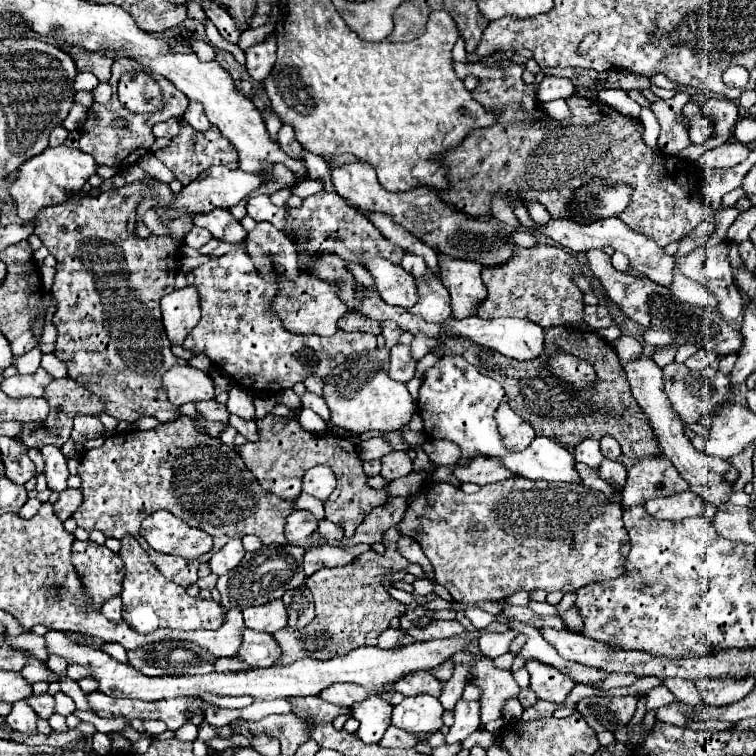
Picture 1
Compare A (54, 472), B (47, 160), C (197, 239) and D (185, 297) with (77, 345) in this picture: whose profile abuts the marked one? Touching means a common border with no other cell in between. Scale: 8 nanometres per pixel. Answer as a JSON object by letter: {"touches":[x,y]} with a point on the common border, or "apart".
{"A":"apart","B":{"touches":[51,204]},"C":{"touches":[185,235]},"D":{"touches":[161,317]}}

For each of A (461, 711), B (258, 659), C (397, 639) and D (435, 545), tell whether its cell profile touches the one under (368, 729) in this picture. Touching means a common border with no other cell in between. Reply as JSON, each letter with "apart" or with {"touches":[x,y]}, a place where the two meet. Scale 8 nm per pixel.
{"A":"apart","B":"apart","C":"apart","D":"apart"}

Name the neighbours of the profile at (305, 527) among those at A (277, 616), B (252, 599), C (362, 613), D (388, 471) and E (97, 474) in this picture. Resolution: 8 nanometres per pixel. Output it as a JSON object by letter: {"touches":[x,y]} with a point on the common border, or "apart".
{"A":"apart","B":{"touches":[296,544]},"C":"apart","D":"apart","E":{"touches":[284,526]}}

